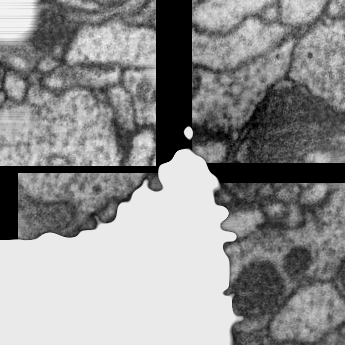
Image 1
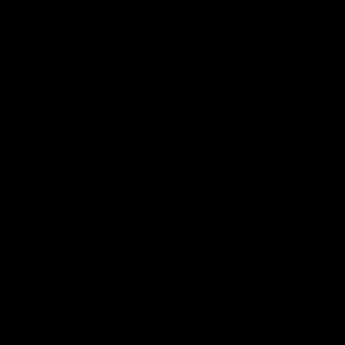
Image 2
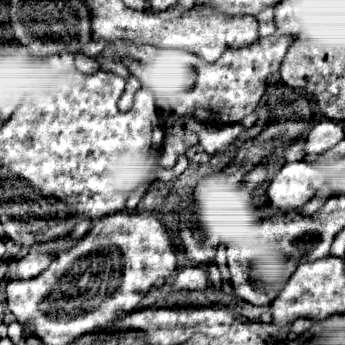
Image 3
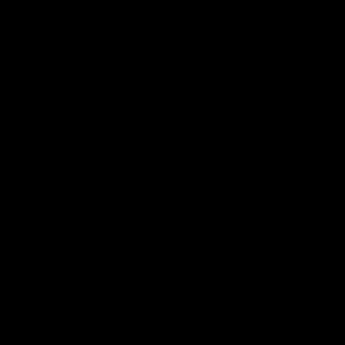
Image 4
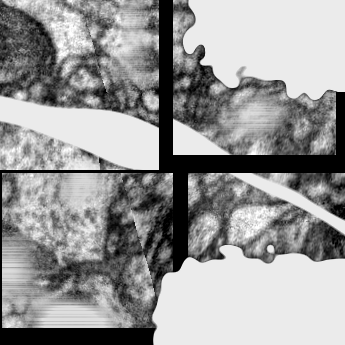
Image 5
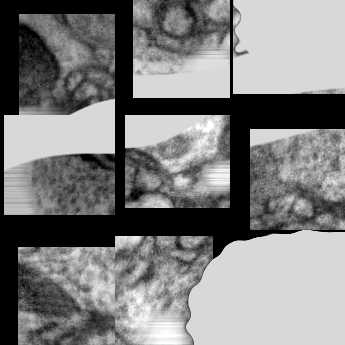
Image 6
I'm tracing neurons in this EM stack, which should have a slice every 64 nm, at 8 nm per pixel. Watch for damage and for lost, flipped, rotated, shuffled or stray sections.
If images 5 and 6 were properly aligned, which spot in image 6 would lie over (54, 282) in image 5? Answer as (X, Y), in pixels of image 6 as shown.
(76, 332)

